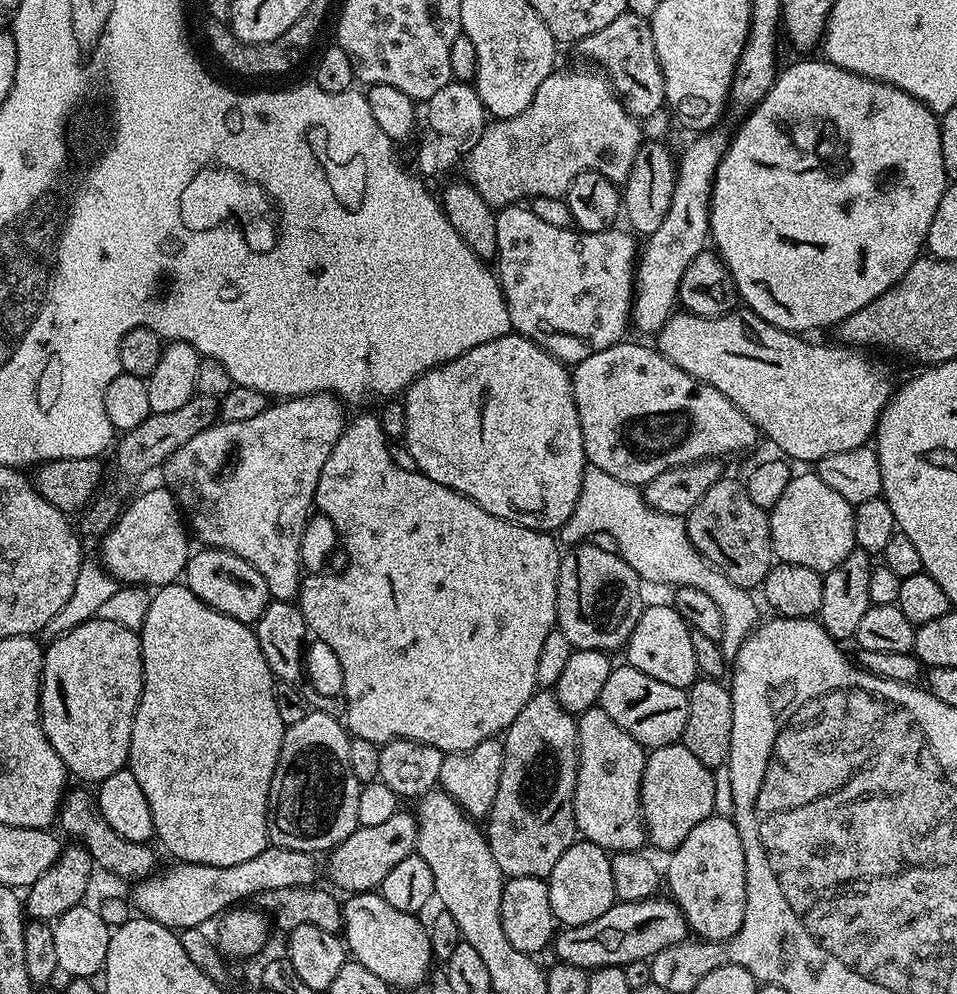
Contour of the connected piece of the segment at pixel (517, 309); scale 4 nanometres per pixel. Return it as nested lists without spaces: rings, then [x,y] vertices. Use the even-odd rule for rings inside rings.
[[[509,204],[508,207],[499,209],[496,214],[496,225],[498,226],[498,246],[495,259],[500,260],[498,279],[500,289],[504,292],[504,301],[510,314],[513,333],[524,336],[527,340],[533,340],[538,346],[542,346],[542,350],[546,350],[554,358],[558,358],[563,364],[569,366],[581,364],[586,358],[590,358],[590,354],[598,354],[598,350],[606,350],[625,339],[624,331],[630,328],[634,281],[638,267],[638,240],[631,231],[625,230],[623,227],[620,229],[620,226],[613,226],[601,232],[581,232],[575,227],[550,226],[546,222],[542,222],[542,219],[532,212],[531,207],[520,204]]]

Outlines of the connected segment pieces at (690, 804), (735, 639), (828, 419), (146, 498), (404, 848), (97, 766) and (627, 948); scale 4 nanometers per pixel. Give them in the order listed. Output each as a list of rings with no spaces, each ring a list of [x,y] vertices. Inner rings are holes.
[[[682,742],[653,748],[644,757],[640,787],[640,811],[644,813],[647,839],[656,848],[671,850],[684,841],[686,834],[716,811],[713,769],[702,766]]]
[[[601,472],[586,474],[582,490],[574,506],[574,514],[558,529],[561,545],[575,546],[605,532],[613,540],[615,551],[640,575],[641,581],[666,583],[676,588],[702,590],[722,610],[724,639],[719,641],[722,654],[728,662],[735,661],[742,642],[758,623],[756,600],[751,591],[726,578],[694,546],[688,533],[685,517],[662,514],[644,501],[643,491],[637,485],[627,484],[612,475]]]
[[[677,310],[660,327],[655,340],[655,347],[674,366],[726,394],[750,418],[752,425],[763,435],[765,432],[792,462],[815,462],[826,458],[826,454],[865,447],[875,437],[876,421],[894,395],[894,383],[887,370],[880,364],[872,365],[859,347],[811,344],[808,341],[811,339],[775,328],[747,310],[733,310],[727,316],[699,316]]]
[[[159,487],[142,493],[125,512],[123,509],[116,525],[99,541],[99,563],[121,585],[162,588],[177,583],[188,565],[190,529],[186,517],[167,487]]]
[[[397,810],[394,818],[378,826],[356,827],[351,834],[327,853],[328,876],[332,879],[331,887],[344,894],[370,892],[379,889],[380,883],[402,862],[402,858],[416,852],[418,824],[411,811]]]
[[[93,618],[44,648],[44,679],[40,681],[40,721],[50,746],[62,758],[65,768],[77,781],[99,782],[122,770],[130,754],[130,734],[134,730],[134,714],[144,685],[142,646],[139,635],[118,622]]]
[[[653,898],[651,900],[625,900],[613,904],[602,918],[594,918],[594,922],[586,922],[582,926],[573,928],[571,926],[563,929],[564,933],[557,935],[554,940],[556,948],[555,959],[561,964],[570,966],[582,966],[589,970],[593,968],[605,968],[606,966],[633,964],[639,960],[648,962],[659,951],[666,950],[667,947],[687,941],[690,936],[690,929],[686,918],[682,914],[680,907],[671,898]]]

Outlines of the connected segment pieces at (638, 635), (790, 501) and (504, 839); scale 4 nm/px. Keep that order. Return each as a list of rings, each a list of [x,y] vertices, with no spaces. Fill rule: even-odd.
[[[648,606],[638,618],[638,626],[634,626],[634,634],[630,634],[626,645],[627,663],[642,670],[642,674],[650,674],[650,678],[658,678],[658,682],[666,682],[670,686],[678,686],[685,690],[692,687],[698,679],[694,647],[691,642],[692,629],[678,614],[674,606]]]
[[[808,470],[801,476],[800,473],[793,475],[790,486],[786,486],[782,498],[778,498],[776,505],[770,509],[768,518],[775,559],[786,564],[806,566],[821,574],[834,570],[834,566],[838,566],[838,562],[842,562],[842,558],[846,558],[846,554],[856,547],[853,507],[850,502],[846,502],[846,498],[842,498],[842,494],[830,490],[830,486],[826,486],[826,482],[822,482],[815,471]]]
[[[540,690],[522,706],[522,714],[503,733],[504,765],[502,782],[498,782],[498,794],[494,806],[486,817],[486,835],[490,854],[503,870],[505,877],[545,879],[554,870],[558,858],[578,839],[574,818],[574,790],[578,782],[578,730],[577,717],[556,701],[555,691]]]

